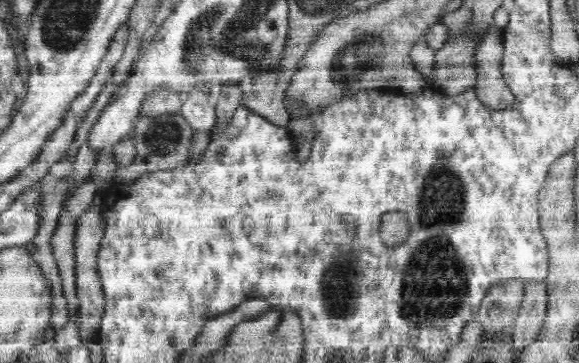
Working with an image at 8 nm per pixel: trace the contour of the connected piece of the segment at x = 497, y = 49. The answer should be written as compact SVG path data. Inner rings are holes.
M493 24L487 31L485 43L480 44L476 53L479 84L475 87L479 101L491 109L507 109L515 102L515 96L504 82L503 52L504 29Z

